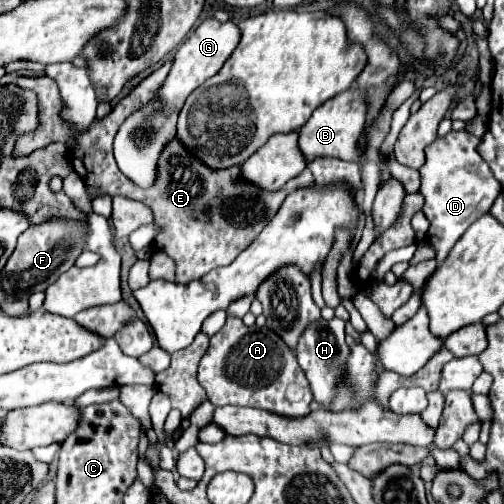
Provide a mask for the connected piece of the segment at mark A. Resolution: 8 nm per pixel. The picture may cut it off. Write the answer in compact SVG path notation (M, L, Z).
M229 315L221 331L211 337L209 349L199 363L197 379L215 407L255 407L293 419L311 413L309 405L313 401L313 393L295 353L271 329L257 325L247 327L239 317Z

